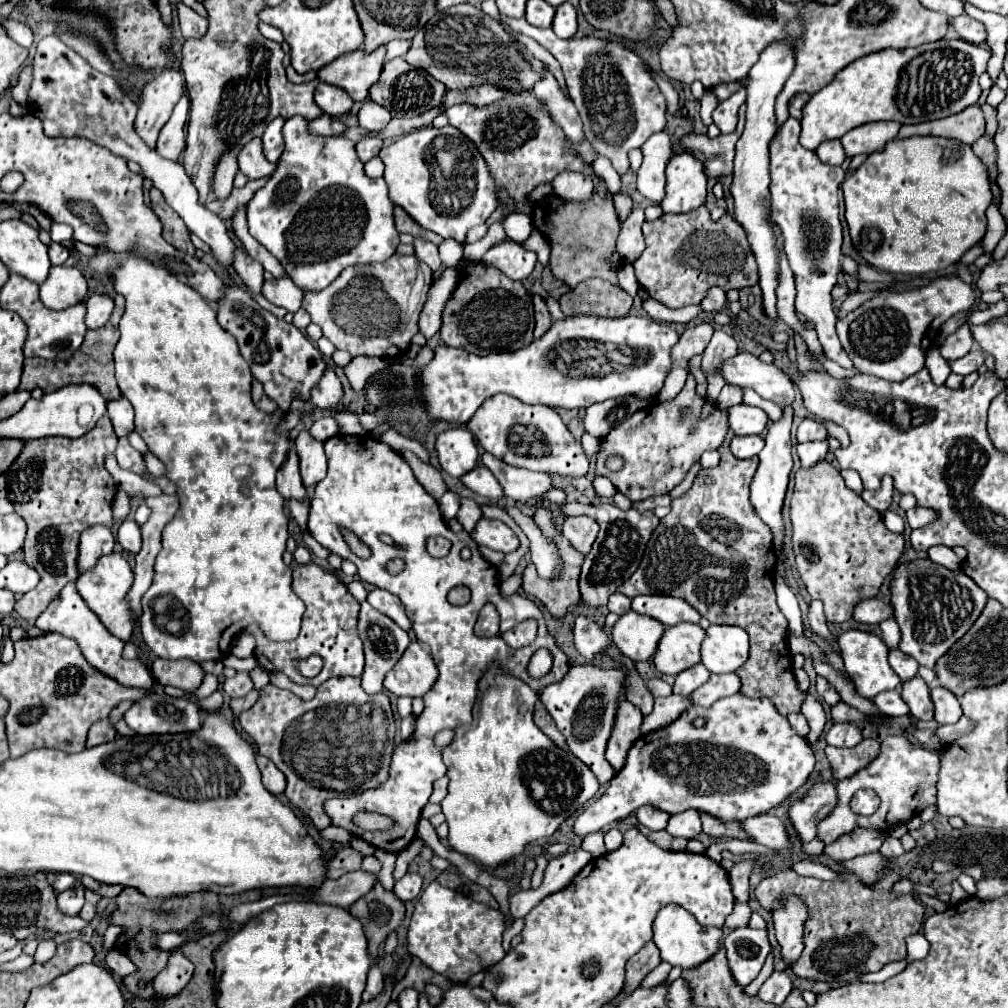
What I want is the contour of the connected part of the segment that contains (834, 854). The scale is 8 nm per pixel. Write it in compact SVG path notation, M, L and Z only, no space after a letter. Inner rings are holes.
M857 829L851 835L845 835L843 839L837 839L835 843L825 847L825 855L829 855L831 859L839 861L839 859L851 859L857 855L865 855L865 853L873 853L879 851L881 843L885 841L885 833L879 831L871 831L871 829Z

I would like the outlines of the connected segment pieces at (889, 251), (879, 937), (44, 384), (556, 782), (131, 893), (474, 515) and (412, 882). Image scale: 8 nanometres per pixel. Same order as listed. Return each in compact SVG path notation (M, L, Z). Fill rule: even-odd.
M945 137L893 139L883 151L871 153L843 185L845 219L859 255L875 269L903 275L939 275L955 265L965 251L983 239L987 231L985 211L991 203L987 169L973 149Z
M787 869L765 877L755 889L755 895L767 911L777 909L783 895L795 893L805 899L809 907L809 919L803 935L805 949L791 969L799 977L827 981L831 987L841 987L857 981L863 973L879 971L891 961L905 959L905 937L919 933L925 905L915 893L895 895L893 885L899 879L901 875L889 873L877 885L867 887L851 873L841 873L835 881L823 881L815 877L801 877Z
M117 295L115 297L115 309L111 313L111 319L105 323L105 327L95 329L95 331L87 331L81 349L69 361L47 361L47 359L39 359L39 357L25 359L19 389L33 391L35 387L39 387L39 389L43 389L43 393L51 393L51 391L57 391L59 387L89 383L91 387L95 387L95 389L101 391L101 395L105 397L105 401L119 399L121 397L121 391L119 391L117 381L115 381L113 349L115 349L117 339L119 339L117 325L119 325L119 319L123 317L123 311L125 311L125 299L121 295Z
M493 667L479 683L479 697L477 697L477 703L473 707L473 723L467 725L467 727L457 727L455 729L455 741L443 749L443 763L447 765L447 777L449 777L449 795L443 799L441 807L443 807L443 813L447 817L447 825L449 825L449 835L447 835L447 841L449 845L457 851L457 853L463 853L463 855L469 855L473 859L477 859L479 863L483 863L485 867L501 867L505 865L507 861L515 859L517 855L521 855L525 851L525 847L537 839L543 839L543 837L551 837L559 825L569 819L573 815L575 809L581 809L599 789L599 781L595 779L593 771L583 763L579 761L573 753L569 751L563 751L559 749L535 723L533 723L533 707L535 707L535 701L537 701L537 695L519 679L499 671L497 667Z
M125 887L125 889L121 891L121 895L117 897L117 903L119 903L119 905L117 905L117 911L113 913L113 923L115 923L115 925L123 925L125 931L123 931L123 935L117 939L115 947L117 947L121 953L129 955L129 957L133 959L133 963L139 967L139 973L129 975L129 977L123 979L123 985L125 985L131 993L137 993L137 995L141 995L141 997L145 997L145 999L155 997L153 987L151 987L151 981L153 981L153 977L167 965L167 957L169 957L169 953L163 953L163 951L159 951L159 949L155 947L157 935L163 933L163 931L177 931L177 933L187 931L187 929L191 927L191 923L203 913L203 907L207 907L207 909L211 909L211 911L217 909L215 895L203 893L203 895L189 895L189 897L179 897L179 899L147 899L147 895L143 895L141 891L135 891L135 889L131 889L131 887ZM137 975L141 975L141 979L147 981L147 987L145 987L145 989L139 989L139 987L137 987Z
M461 497L461 509L459 509L459 513L457 513L457 519L461 521L463 529L471 533L471 531L475 529L475 523L477 523L481 517L483 517L481 507L479 507L473 499Z
M407 873L403 879L395 883L395 895L407 903L417 899L421 893L421 875L419 873Z

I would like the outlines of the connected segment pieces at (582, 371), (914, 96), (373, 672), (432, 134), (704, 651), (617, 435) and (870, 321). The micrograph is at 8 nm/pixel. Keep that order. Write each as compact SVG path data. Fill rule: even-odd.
M577 315L553 321L551 329L541 339L535 339L531 345L521 347L519 351L479 357L463 349L439 345L435 349L433 361L421 371L419 379L423 383L423 397L429 415L447 423L467 423L471 415L475 415L475 411L483 405L483 401L497 393L507 393L529 405L541 403L563 409L587 409L593 403L601 403L605 399L621 395L639 395L639 397L657 395L671 369L671 347L677 341L679 335L675 333L675 329L651 317L627 315L617 319L605 319L605 317ZM549 355L561 355L561 373L557 371L555 363L549 361Z
M941 39L913 49L883 49L849 63L835 79L811 95L803 109L801 145L817 149L823 141L839 139L847 131L869 121L923 123L957 115L975 105L981 95L979 75L985 71L991 51L963 39Z
M367 601L361 603L361 611L359 611L359 635L361 641L365 645L365 671L361 675L363 681L363 689L371 695L383 691L383 679L385 675L393 669L393 665L399 661L399 657L405 653L407 645L409 645L409 635L407 631L403 631L401 627L397 627L395 621L391 621L387 615L375 611Z
M421 127L415 129L403 137L399 137L395 143L387 145L381 149L379 157L385 163L385 181L389 185L389 199L403 207L421 227L441 235L443 239L455 239L459 243L465 241L465 235L471 227L481 225L489 219L489 215L497 209L497 199L495 199L495 181L491 179L483 157L473 151L473 167L475 167L475 195L465 203L463 203L463 195L455 193L455 185L451 181L447 181L441 175L435 175L435 187L431 185L431 169L433 169L433 143L437 141L437 137L443 139L463 139L463 135L453 129L453 127Z
M711 625L701 647L701 663L711 673L733 673L749 657L749 637L741 627Z
M687 377L685 387L675 399L659 401L637 411L635 415L631 415L631 419L623 421L619 427L613 427L613 431L603 437L603 447L597 455L595 473L611 479L615 489L623 493L631 503L669 493L685 479L693 463L697 463L709 447L711 451L719 449L729 431L727 409L715 407L711 411L711 419L699 419L703 411L703 401L705 399L695 391L695 379ZM683 409L687 409L687 413L683 413ZM691 427L697 427L697 431L691 433ZM611 453L625 455L625 467L617 473L605 467L605 459Z
M957 275L935 277L921 289L877 291L869 301L837 321L837 335L853 365L867 375L887 381L901 381L925 367L927 349L939 327L953 315L969 311L975 301L975 289Z

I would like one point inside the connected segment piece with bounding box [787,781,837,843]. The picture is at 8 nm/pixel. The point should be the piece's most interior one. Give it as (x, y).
(816, 803)

